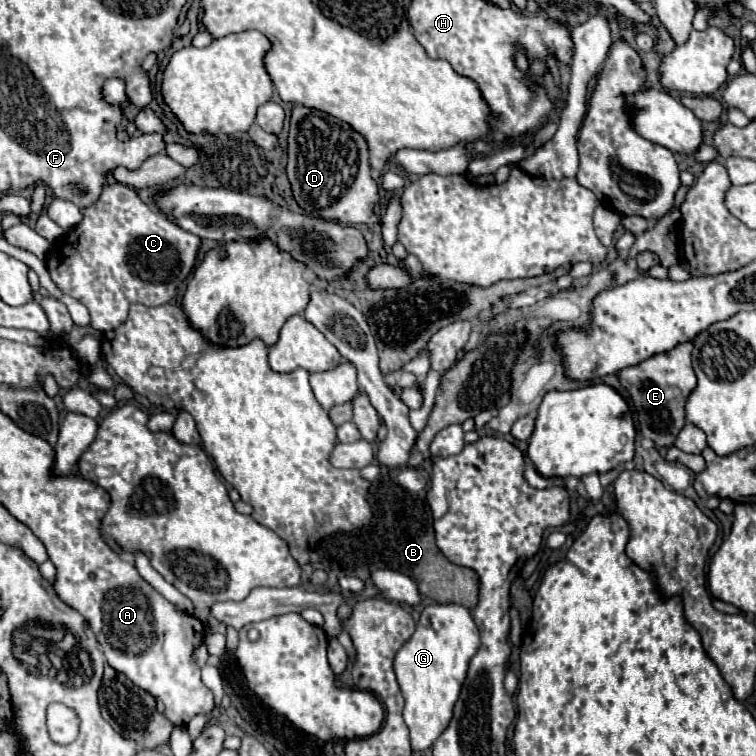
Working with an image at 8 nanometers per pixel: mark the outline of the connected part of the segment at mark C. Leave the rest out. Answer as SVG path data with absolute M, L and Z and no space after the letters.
M118 182L106 184L100 194L100 202L96 202L96 206L84 208L82 214L84 220L70 234L66 234L54 244L52 254L48 256L48 270L62 292L88 306L92 316L92 328L100 332L118 328L126 322L128 308L134 302L146 306L160 306L172 300L178 284L188 278L196 264L198 248L202 246L202 240L198 236L182 230L164 214L150 210L132 188Z

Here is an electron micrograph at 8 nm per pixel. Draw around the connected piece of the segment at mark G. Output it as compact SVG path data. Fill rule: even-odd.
M432 604L420 614L414 636L398 650L394 672L406 700L404 722L410 730L412 750L428 750L448 728L454 704L466 680L468 664L480 648L480 632L470 612L460 604Z

